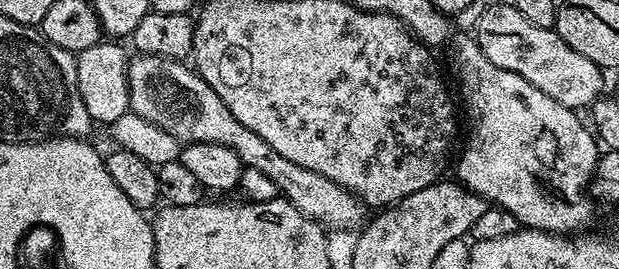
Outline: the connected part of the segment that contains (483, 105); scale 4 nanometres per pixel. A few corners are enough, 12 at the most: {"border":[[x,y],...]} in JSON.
{"border":[[453,37],[457,183],[578,234],[600,159],[575,109]]}

